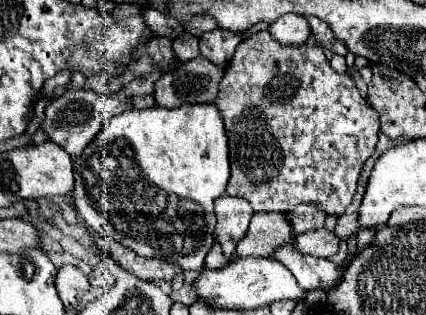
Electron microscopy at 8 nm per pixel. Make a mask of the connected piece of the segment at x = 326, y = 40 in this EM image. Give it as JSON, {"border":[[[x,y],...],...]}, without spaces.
{"border":[[[305,16],[305,20],[309,22],[313,36],[317,38],[317,42],[319,42],[323,48],[329,48],[331,52],[341,54],[341,56],[347,54],[347,46],[345,46],[345,44],[339,44],[339,40],[335,40],[335,36],[333,36],[329,24],[325,24],[323,20],[319,20],[319,18],[315,18],[315,16]]]}

